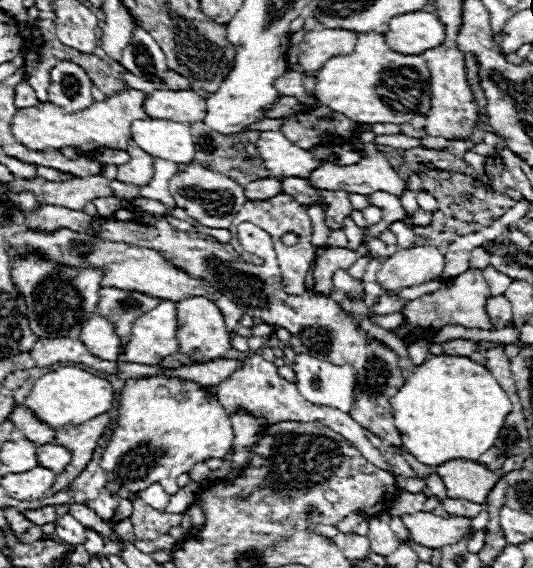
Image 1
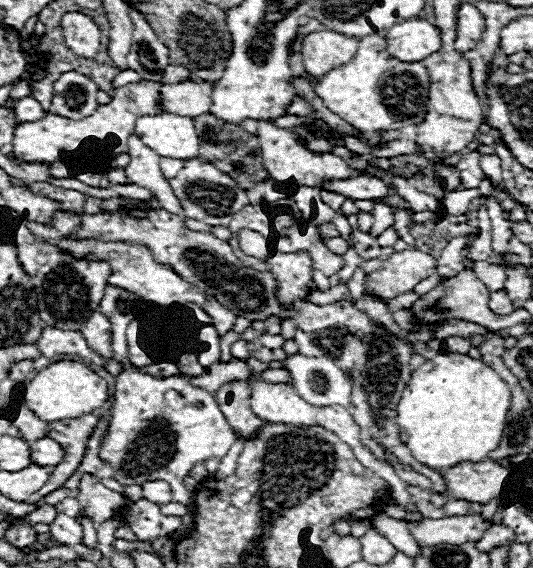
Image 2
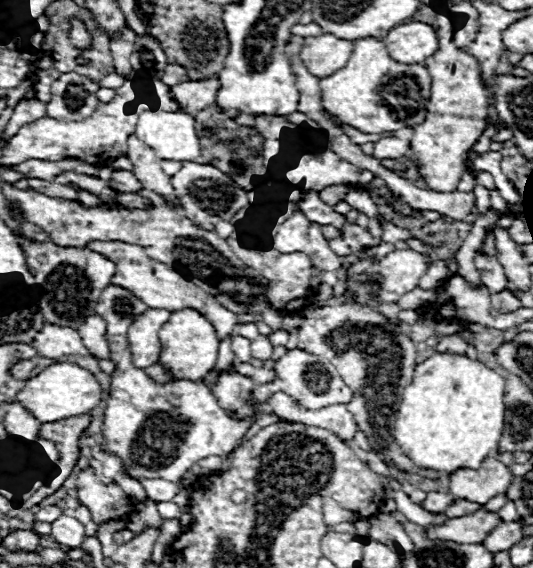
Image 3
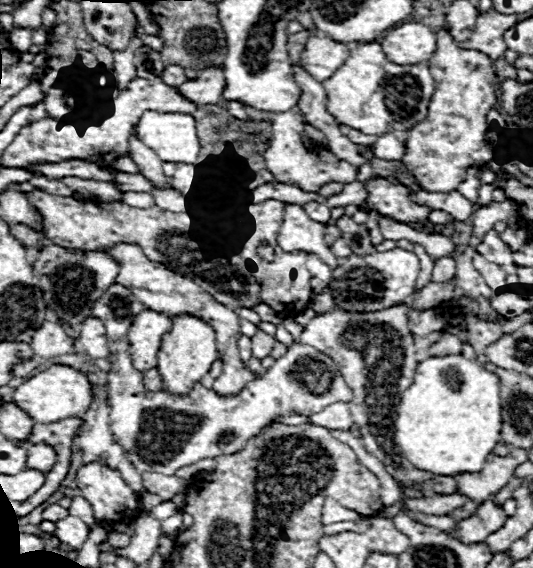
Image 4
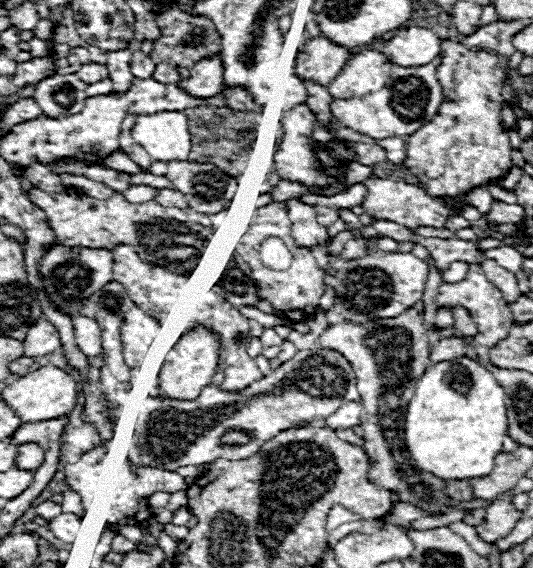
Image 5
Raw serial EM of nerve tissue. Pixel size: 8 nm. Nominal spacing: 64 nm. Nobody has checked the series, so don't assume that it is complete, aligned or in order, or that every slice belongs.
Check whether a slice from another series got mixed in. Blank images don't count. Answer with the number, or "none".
none

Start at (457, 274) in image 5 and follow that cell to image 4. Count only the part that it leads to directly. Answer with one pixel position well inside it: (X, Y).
(444, 269)

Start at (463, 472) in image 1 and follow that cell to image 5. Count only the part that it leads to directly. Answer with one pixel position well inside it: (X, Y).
(509, 467)

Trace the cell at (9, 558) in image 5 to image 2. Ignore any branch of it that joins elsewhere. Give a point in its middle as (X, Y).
(22, 535)

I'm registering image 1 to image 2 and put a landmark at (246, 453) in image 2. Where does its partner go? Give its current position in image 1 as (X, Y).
(248, 449)

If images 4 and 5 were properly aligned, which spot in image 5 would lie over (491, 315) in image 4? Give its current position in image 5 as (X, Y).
(500, 318)

